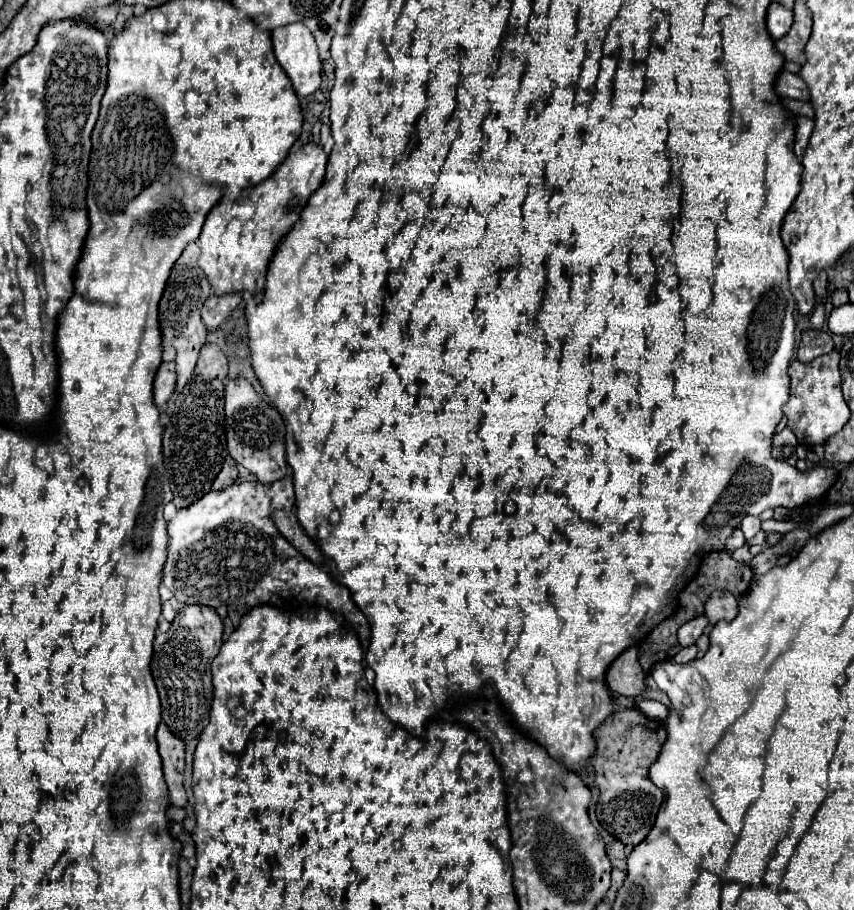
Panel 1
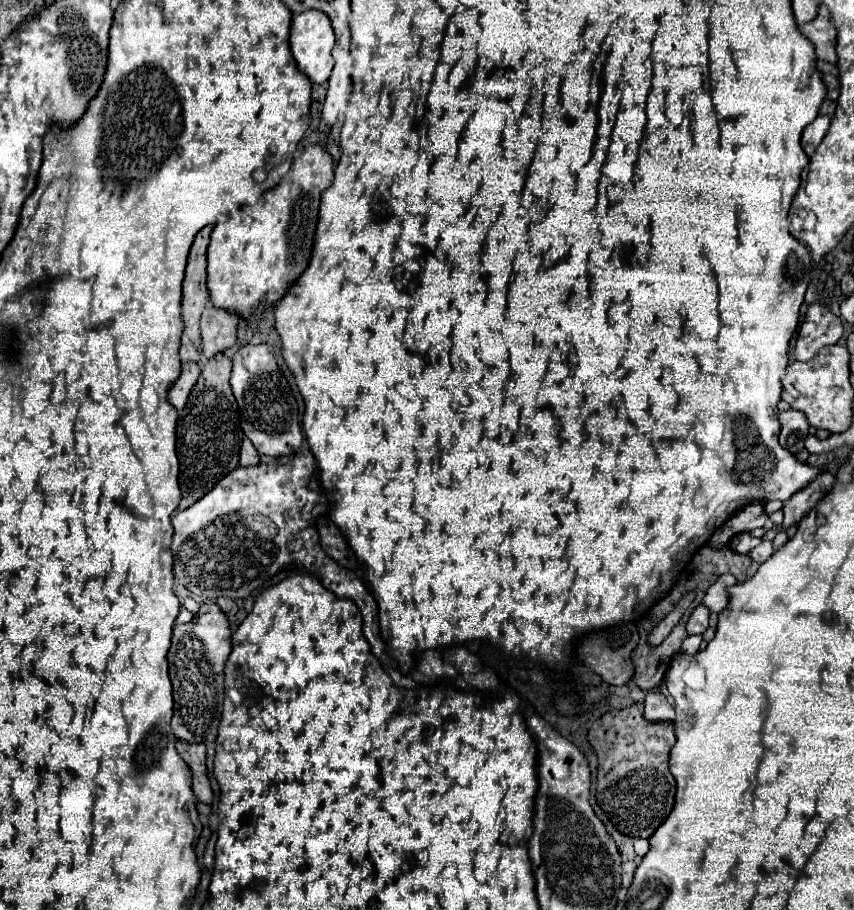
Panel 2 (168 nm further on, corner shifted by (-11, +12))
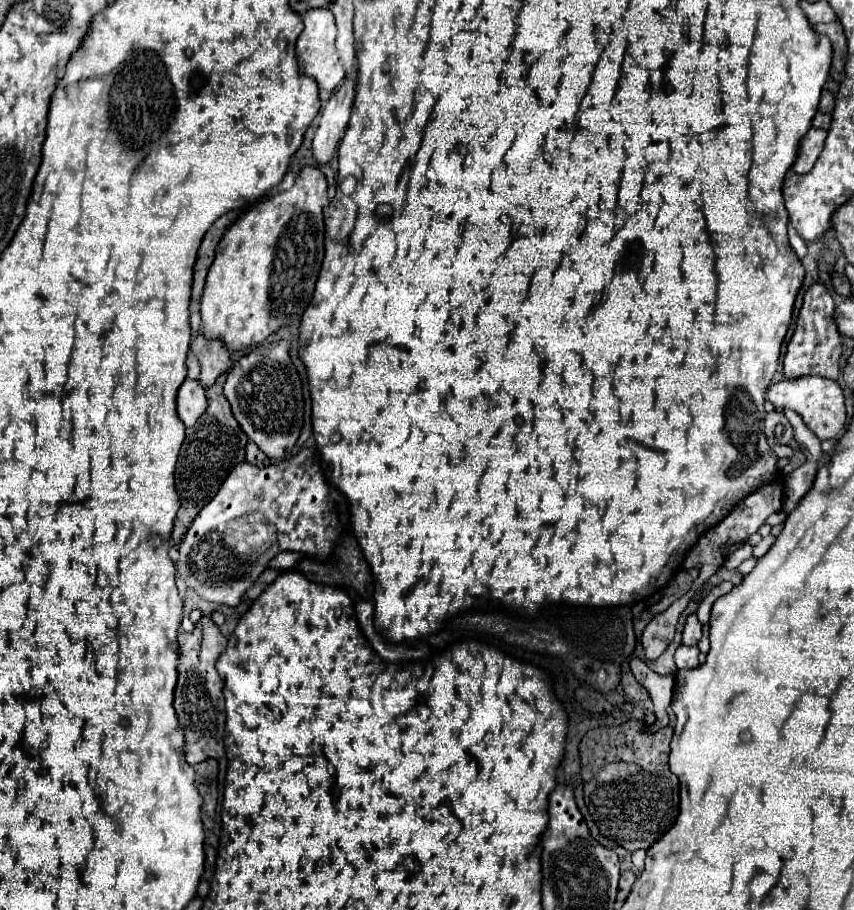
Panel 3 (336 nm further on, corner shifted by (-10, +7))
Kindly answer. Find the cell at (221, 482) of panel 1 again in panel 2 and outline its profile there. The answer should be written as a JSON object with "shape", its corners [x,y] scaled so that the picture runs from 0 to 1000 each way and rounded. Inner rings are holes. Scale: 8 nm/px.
{"shape":[[[286,484],[281,492],[281,512],[300,512],[300,510],[304,510],[304,499],[293,488],[293,484]]]}

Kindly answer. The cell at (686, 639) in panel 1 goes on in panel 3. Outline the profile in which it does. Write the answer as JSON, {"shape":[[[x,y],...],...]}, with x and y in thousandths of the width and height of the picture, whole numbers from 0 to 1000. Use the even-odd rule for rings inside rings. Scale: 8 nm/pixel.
{"shape":[[[807,676],[800,691],[800,709],[816,709],[821,702],[821,685],[816,682],[816,676]]]}

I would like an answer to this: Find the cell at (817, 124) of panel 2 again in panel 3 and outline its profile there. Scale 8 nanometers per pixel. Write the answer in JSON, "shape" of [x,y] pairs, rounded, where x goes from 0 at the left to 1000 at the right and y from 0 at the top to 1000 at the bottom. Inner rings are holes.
{"shape":[[[947,142],[943,146],[943,153],[938,155],[938,162],[936,162],[936,170],[926,184],[929,190],[940,192],[954,181],[957,173],[961,170],[961,164],[966,159],[966,151],[968,151],[968,144],[964,144],[964,142]]]}

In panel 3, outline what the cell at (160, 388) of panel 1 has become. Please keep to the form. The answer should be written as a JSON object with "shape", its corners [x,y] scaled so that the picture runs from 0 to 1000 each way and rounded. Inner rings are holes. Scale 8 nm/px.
{"shape":[[[217,416],[214,423],[210,425],[210,434],[207,434],[210,460],[219,469],[226,469],[240,452],[242,452],[242,436],[240,436],[240,430],[235,427],[233,419]]]}

